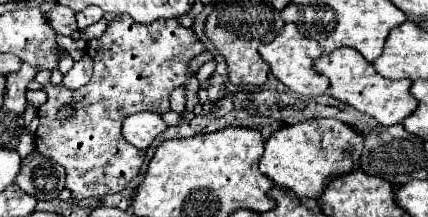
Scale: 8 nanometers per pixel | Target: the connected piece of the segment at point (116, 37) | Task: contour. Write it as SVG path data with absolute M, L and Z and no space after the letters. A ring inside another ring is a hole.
M130 16L112 20L106 32L88 42L88 56L94 60L92 80L80 90L46 84L48 102L40 106L40 126L34 142L36 150L54 158L66 168L66 188L72 198L84 200L90 196L106 196L120 192L138 176L144 162L144 152L122 138L122 122L136 112L166 112L174 88L184 88L186 110L194 110L200 84L194 74L188 74L188 62L204 50L192 28L180 26L174 18L158 20L150 26L138 26ZM62 106L76 106L74 120L58 120Z

